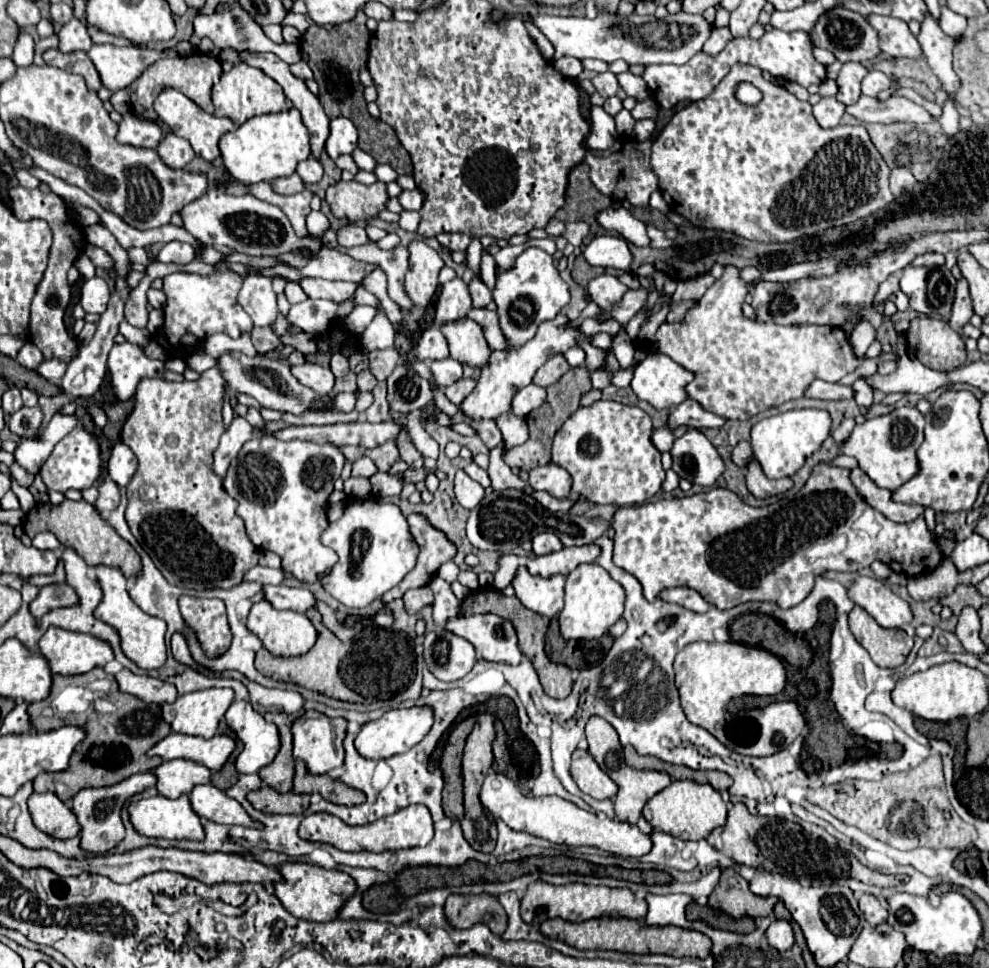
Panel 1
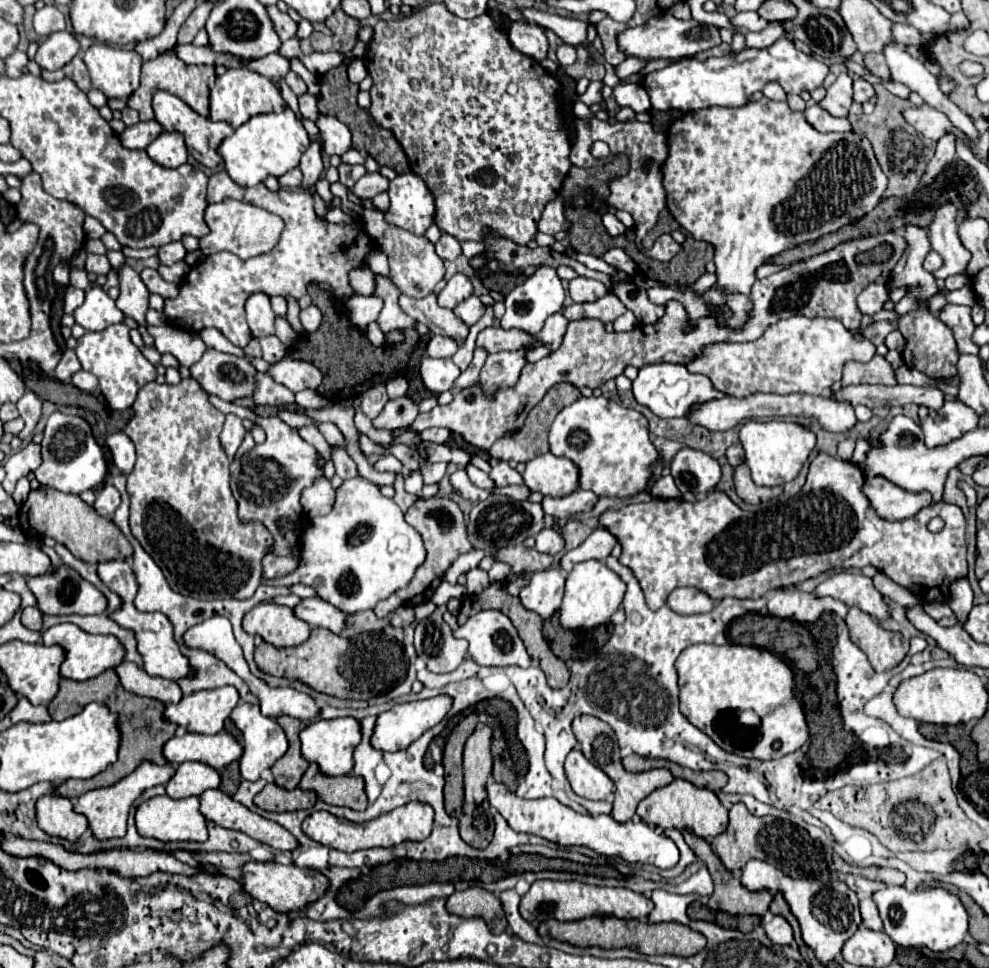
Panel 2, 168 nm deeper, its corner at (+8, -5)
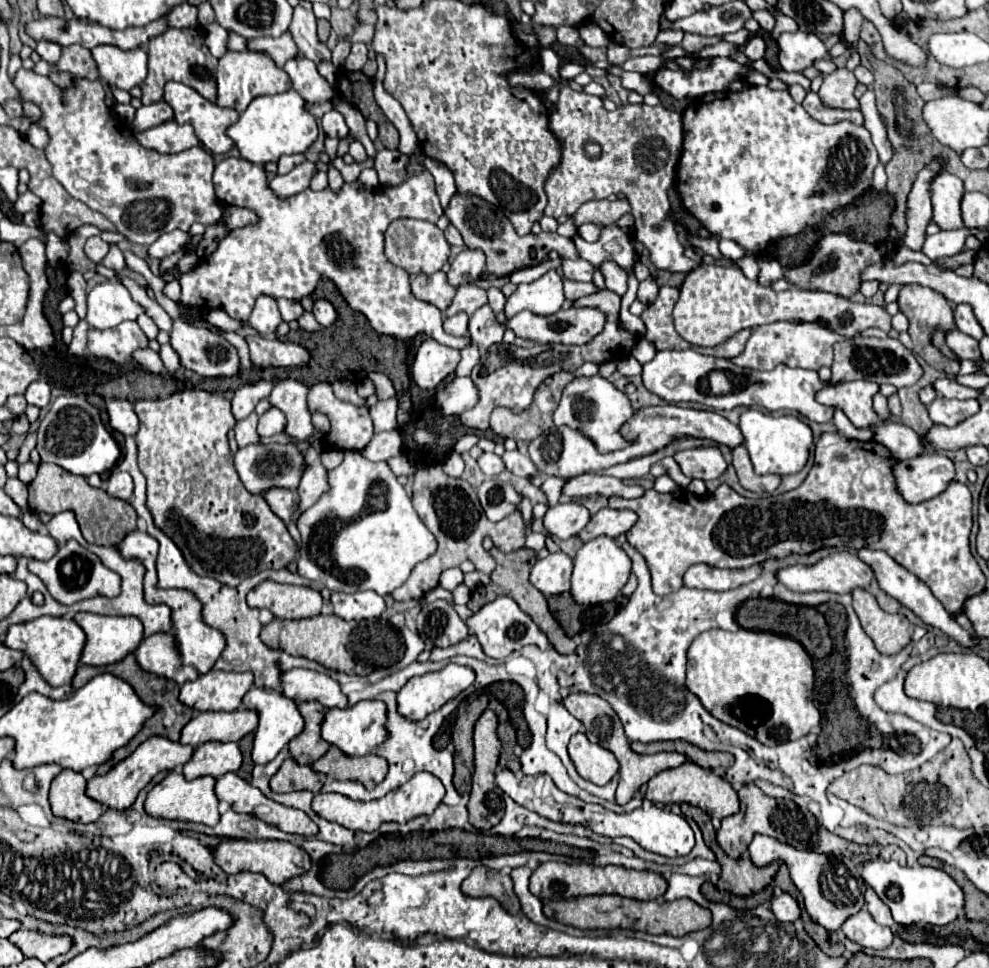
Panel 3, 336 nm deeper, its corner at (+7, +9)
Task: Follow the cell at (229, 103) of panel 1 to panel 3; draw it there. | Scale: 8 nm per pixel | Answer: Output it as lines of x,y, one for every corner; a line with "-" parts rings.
228,50
216,70
216,82
218,82
218,106
224,108
234,108
238,112
244,112
246,106
264,94
280,94
292,88
288,74
278,68
266,54
256,54
256,52
232,52

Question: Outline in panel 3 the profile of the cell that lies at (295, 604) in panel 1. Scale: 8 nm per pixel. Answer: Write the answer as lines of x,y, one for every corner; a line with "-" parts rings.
334,592
330,604
334,614
344,620
378,618
386,610
386,600
376,592

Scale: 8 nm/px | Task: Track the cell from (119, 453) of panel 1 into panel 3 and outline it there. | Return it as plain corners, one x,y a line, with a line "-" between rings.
118,398
112,400
108,404
108,414
110,414
112,428
122,432
124,436
138,432
138,416
136,416
134,404
130,400
118,400

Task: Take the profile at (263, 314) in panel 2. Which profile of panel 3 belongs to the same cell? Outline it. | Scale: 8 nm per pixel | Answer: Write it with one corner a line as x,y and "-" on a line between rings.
260,296
256,300
256,306
254,306
252,314
246,320
246,326
254,328
262,336
268,336
268,334
276,332
280,322
282,322
282,316
278,312
276,300
270,298
270,296

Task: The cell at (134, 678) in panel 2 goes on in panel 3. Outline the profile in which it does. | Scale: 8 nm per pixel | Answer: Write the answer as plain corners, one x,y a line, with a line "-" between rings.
158,632
144,638
134,654
142,670
166,676
168,680
174,680
178,684
196,680
200,676
196,668
182,664
182,654
172,632

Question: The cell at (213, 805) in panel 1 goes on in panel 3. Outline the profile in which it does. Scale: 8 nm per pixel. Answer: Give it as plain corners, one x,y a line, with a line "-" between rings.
224,774
224,776
220,776
216,780
216,796
220,800
226,800
236,812
258,816
260,820
266,820
268,824
274,824
274,826
278,826
284,832
300,834
300,836
306,836
306,838
312,838
312,836
318,834
318,826
310,820
310,816
306,812
302,812
298,808
288,808
284,804
278,804
278,802
266,798
258,788
254,788
252,784
248,784
246,780
242,780
238,774

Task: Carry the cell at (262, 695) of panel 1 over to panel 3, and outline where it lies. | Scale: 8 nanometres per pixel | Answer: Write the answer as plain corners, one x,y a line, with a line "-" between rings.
294,668
282,674
284,696
290,696
296,702
318,700
324,708
348,708
348,696
342,692
338,680
328,674

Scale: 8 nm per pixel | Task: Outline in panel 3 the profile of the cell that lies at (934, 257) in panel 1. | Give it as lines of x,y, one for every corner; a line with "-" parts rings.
960,228
960,230
942,230
934,236
928,236
922,252
930,258
930,260
938,260
938,258
946,258
946,256
954,256
958,252
962,252
964,248
964,240
972,230
968,228

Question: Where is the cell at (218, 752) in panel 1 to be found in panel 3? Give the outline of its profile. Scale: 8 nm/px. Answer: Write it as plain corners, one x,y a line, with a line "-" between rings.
238,708
234,712
200,712
182,730
182,744
200,746
204,742
238,742
242,736
254,732
258,726
258,712

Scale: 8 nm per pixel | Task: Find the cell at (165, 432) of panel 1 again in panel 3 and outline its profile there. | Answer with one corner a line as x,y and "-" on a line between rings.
188,386
162,400
138,400
134,410
140,418
140,430
136,434
138,466
148,480
150,512
158,528
162,528
184,552
194,572
238,586
248,576
270,566
274,566
274,570
286,568
298,558
298,546
288,534
286,524
270,510
262,496
248,492
236,474
226,438
236,418
230,402
222,394

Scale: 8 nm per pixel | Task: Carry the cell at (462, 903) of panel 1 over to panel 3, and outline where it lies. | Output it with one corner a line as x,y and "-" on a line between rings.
476,866
472,874
462,882
462,892
466,896
492,896
500,900
500,904
510,912
518,914
520,912
520,900
514,894
514,884
508,874
492,872
486,866

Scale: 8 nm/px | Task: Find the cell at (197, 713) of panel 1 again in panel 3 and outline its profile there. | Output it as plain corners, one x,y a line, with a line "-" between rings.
210,670
194,682
186,682
180,690
180,702
194,710
226,710
242,706
244,694
254,684
252,672

